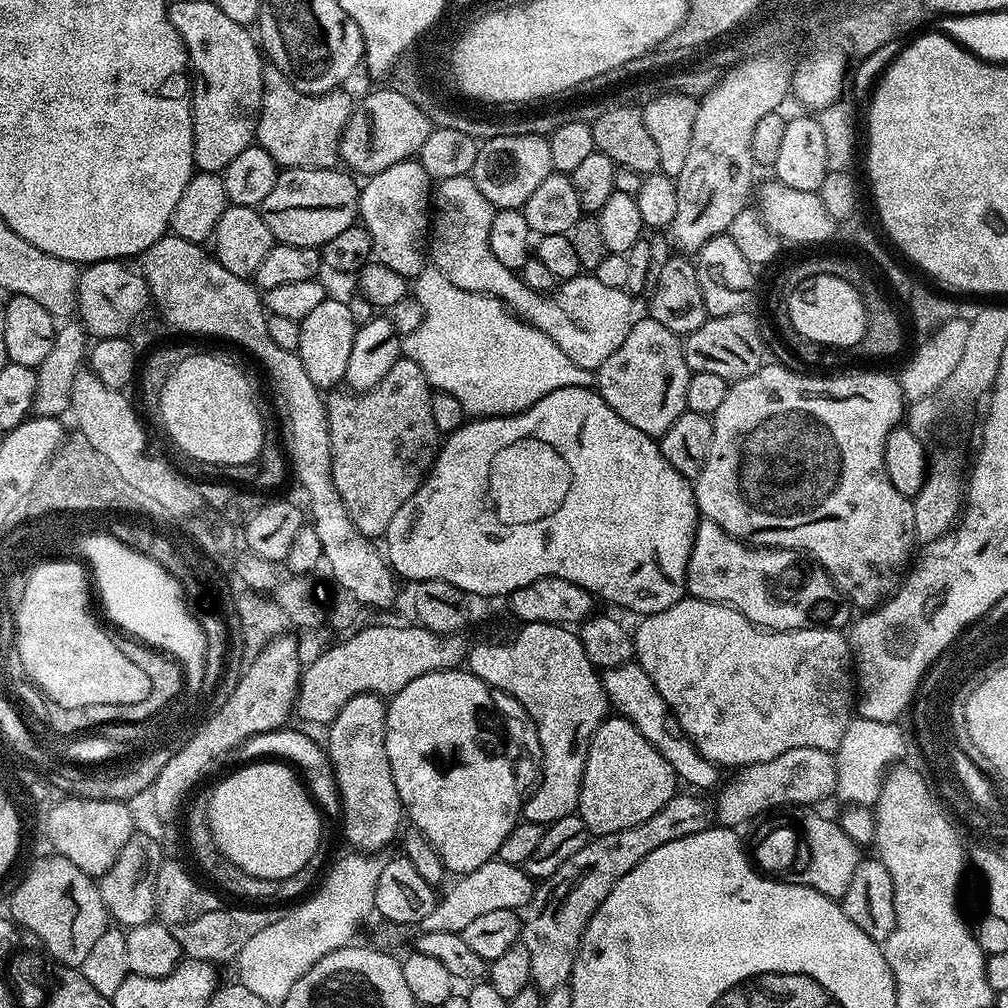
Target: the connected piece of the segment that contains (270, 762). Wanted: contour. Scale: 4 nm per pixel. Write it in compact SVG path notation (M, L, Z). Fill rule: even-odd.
M268 758L263 762L248 762L244 765L246 765L245 768L240 768L237 772L230 773L229 776L213 790L212 797L206 800L208 825L212 831L214 842L218 846L220 853L226 858L230 858L230 862L234 862L234 866L238 866L246 874L254 874L258 878L266 878L267 880L292 880L311 862L312 855L320 848L320 820L322 821L322 812L308 791L305 781L301 779L287 763L277 762L275 759Z

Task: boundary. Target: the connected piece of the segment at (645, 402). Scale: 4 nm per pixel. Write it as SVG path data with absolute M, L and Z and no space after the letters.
M650 318L637 319L633 323L630 334L626 334L626 342L602 362L600 368L594 372L594 388L600 393L600 397L618 414L618 418L626 418L630 426L638 426L642 434L658 438L670 426L674 426L674 418L678 418L686 411L686 382L690 375L690 369L684 357L684 346L681 337L675 336L662 322L654 322Z

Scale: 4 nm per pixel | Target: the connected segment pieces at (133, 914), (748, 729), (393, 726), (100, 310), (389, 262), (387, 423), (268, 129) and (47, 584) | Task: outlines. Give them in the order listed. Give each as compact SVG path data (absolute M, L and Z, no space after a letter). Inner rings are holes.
M139 831L122 847L117 860L99 877L98 887L109 917L121 929L153 923L156 916L156 871L162 863L160 844Z
M685 598L674 606L661 612L650 612L644 620L634 628L634 660L650 674L654 686L658 686L658 694L666 698L670 710L678 718L684 733L689 736L694 746L705 756L711 764L721 769L739 770L757 764L770 762L770 758L778 758L778 754L786 754L786 750L795 748L817 748L835 753L842 742L847 724L854 717L854 665L852 662L852 648L848 645L847 635L839 628L827 626L809 626L795 628L789 632L774 632L766 628L759 628L751 624L737 608L730 608L726 604L715 604L712 600L697 600Z
M455 667L447 668L445 672L422 674L422 678L414 678L414 682L407 684L397 696L387 701L386 758L390 758L390 770L394 774L394 786L398 790L400 807L403 815L412 819L411 827L418 829L432 843L449 873L473 872L478 870L478 866L497 859L502 842L506 842L506 834L510 834L510 830L514 830L514 826L521 819L521 815L516 812L516 788L512 784L512 772L508 772L507 738L498 719L495 702L492 701L492 691L493 689L483 684L473 672Z
M103 260L81 271L78 316L93 337L124 336L143 314L144 307L150 304L147 278L143 271L132 269L130 265L123 260Z
M419 159L403 160L386 170L376 172L363 181L360 189L360 215L362 227L372 239L372 256L379 263L398 270L398 274L414 278L426 266L426 241L430 236L430 209L434 195L434 182L422 170Z
M402 358L390 366L390 374L386 374L386 378L382 378L382 382L369 392L353 394L348 390L340 391L333 391L326 400L334 486L338 486L346 514L350 514L360 533L369 538L383 537L402 502L424 485L442 443L442 433L434 426L434 410L430 406L434 389L426 374L422 374L422 366L418 366L418 362Z
M265 67L255 143L266 150L281 169L335 168L340 160L340 135L352 116L353 107L354 100L343 90L307 96L299 92L278 69Z
M72 561L69 566L50 566L43 568L36 578L32 578L28 583L28 593L26 593L26 602L20 608L20 653L22 653L22 663L28 664L28 672L30 678L34 678L41 693L51 703L61 704L64 708L73 708L74 706L92 706L94 704L133 704L134 702L142 702L145 696L150 694L152 687L148 680L142 678L139 670L133 670L132 664L124 661L124 656L116 653L116 648L108 645L108 640L103 640L100 636L100 627L94 628L93 624L86 622L86 614L84 612L84 596L85 591L81 587L82 564L81 561Z

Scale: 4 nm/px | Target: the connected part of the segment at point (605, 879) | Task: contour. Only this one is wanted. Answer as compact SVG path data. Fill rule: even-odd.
M692 795L696 796L672 796L670 802L658 810L658 814L650 814L650 818L646 818L646 822L638 822L638 826L614 830L614 834L593 835L586 846L574 854L574 858L558 866L556 873L533 891L532 901L522 912L522 943L526 950L530 950L532 984L541 993L571 981L572 967L586 926L590 918L594 918L598 906L602 906L606 894L614 890L621 878L630 874L630 870L634 870L646 854L658 850L658 846L666 846L666 842L674 842L713 827L713 805L700 797L703 795Z

